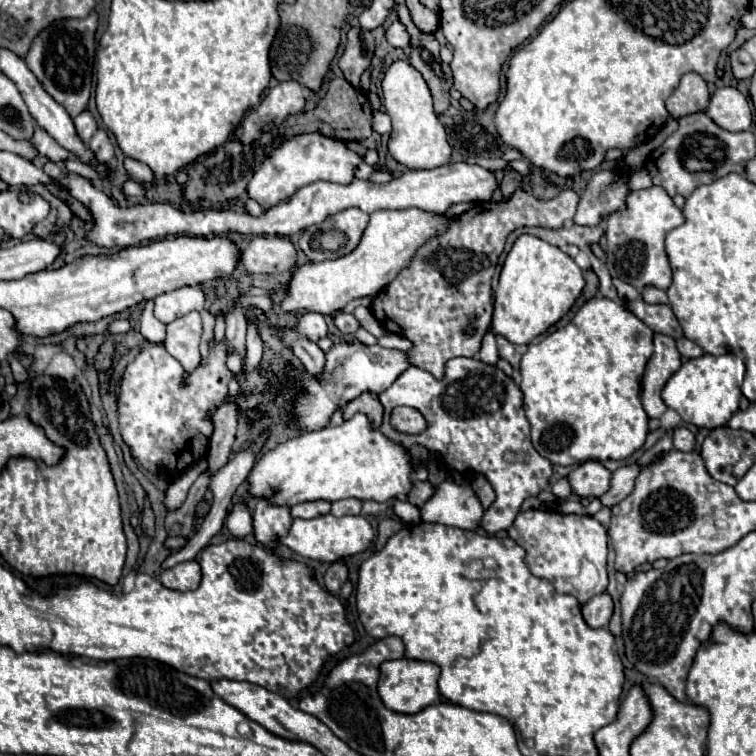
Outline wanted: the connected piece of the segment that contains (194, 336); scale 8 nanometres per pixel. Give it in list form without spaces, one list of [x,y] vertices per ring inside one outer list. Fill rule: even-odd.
[[[189,312],[187,316],[181,316],[175,322],[167,324],[167,338],[163,344],[167,352],[183,364],[185,374],[191,374],[201,362],[199,338],[201,338],[199,312]]]

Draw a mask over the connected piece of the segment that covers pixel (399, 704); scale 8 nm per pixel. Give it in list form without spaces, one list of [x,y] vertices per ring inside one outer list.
[[[401,658],[401,660],[391,660],[391,662],[381,664],[381,678],[379,678],[377,690],[379,690],[381,702],[389,710],[393,710],[397,714],[417,714],[419,710],[423,710],[439,700],[437,680],[439,680],[437,664]]]

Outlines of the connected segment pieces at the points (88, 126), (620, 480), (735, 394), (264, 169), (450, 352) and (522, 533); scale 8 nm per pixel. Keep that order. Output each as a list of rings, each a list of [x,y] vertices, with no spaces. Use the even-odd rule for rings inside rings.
[[[81,112],[75,120],[75,130],[77,130],[77,136],[87,144],[89,140],[91,140],[91,136],[95,134],[95,130],[97,130],[97,122],[95,122],[95,118],[91,116],[91,112]]]
[[[629,464],[629,466],[621,466],[619,470],[615,470],[609,492],[605,492],[599,498],[601,504],[611,508],[611,506],[619,504],[623,498],[627,498],[627,494],[631,494],[631,490],[635,486],[635,478],[639,476],[639,470],[643,470],[643,468],[645,466],[641,466],[641,464]]]
[[[703,354],[699,358],[685,360],[681,368],[667,380],[663,388],[663,402],[675,410],[683,422],[697,428],[719,428],[729,422],[729,418],[739,408],[741,382],[745,374],[745,364],[735,354]]]
[[[301,134],[301,136],[289,138],[263,162],[263,166],[251,178],[247,186],[247,194],[255,202],[259,202],[263,208],[271,208],[281,200],[287,200],[301,186],[307,186],[311,182],[319,182],[319,180],[337,182],[337,184],[351,182],[355,166],[361,160],[363,158],[351,152],[341,140],[333,140],[323,134]]]
[[[515,190],[511,198],[503,202],[479,202],[467,212],[451,218],[449,228],[439,236],[427,240],[411,258],[409,266],[403,268],[371,302],[371,314],[379,320],[379,324],[393,334],[407,338],[413,346],[407,350],[407,358],[411,366],[423,368],[431,372],[435,378],[443,378],[443,366],[447,360],[457,356],[473,358],[479,348],[483,336],[491,330],[493,318],[493,300],[491,300],[491,278],[495,274],[497,258],[503,252],[505,238],[509,232],[523,226],[543,226],[543,228],[561,228],[565,220],[575,216],[579,202],[579,194],[573,190],[559,190],[559,194],[551,200],[537,200],[525,190]]]
[[[525,510],[519,512],[515,522],[511,524],[511,538],[523,546],[525,550],[525,562],[531,574],[549,580],[557,592],[571,594],[579,600],[583,606],[587,600],[591,600],[597,594],[603,594],[607,588],[607,532],[605,528],[593,518],[593,516],[579,516],[579,514],[559,514],[555,510]],[[581,560],[589,560],[597,572],[599,580],[597,584],[581,592],[575,588],[573,578],[581,572]]]

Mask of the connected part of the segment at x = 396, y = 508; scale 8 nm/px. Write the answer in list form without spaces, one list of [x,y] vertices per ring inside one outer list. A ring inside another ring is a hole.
[[[395,500],[393,504],[393,512],[407,524],[417,524],[421,522],[421,516],[419,516],[419,508],[409,504],[409,502],[401,502],[401,500]]]

